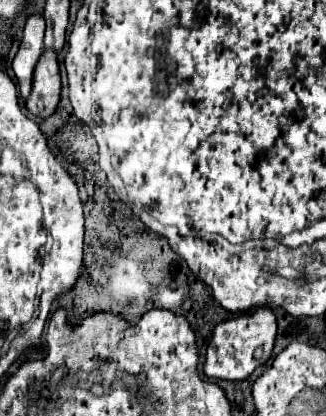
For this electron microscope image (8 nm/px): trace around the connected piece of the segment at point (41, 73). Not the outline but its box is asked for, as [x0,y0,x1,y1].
[27,51,61,119]

